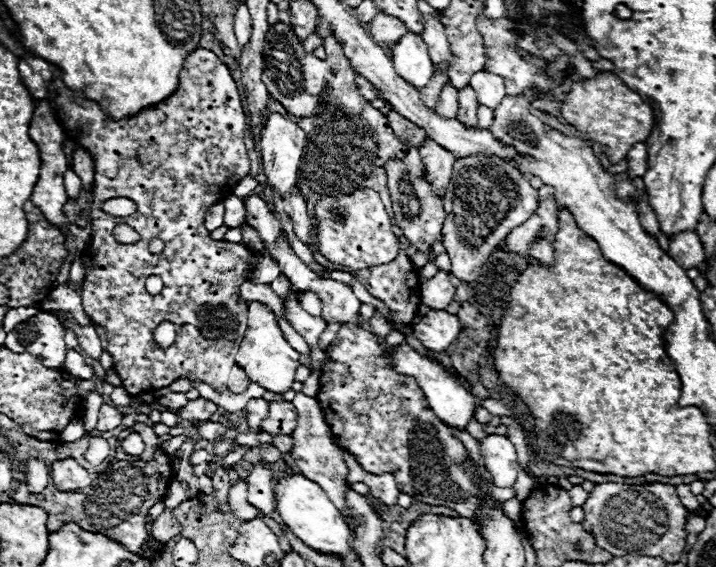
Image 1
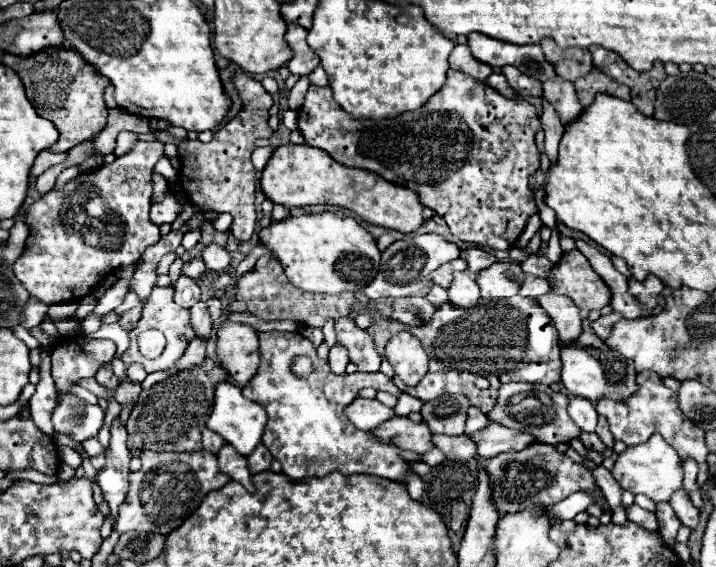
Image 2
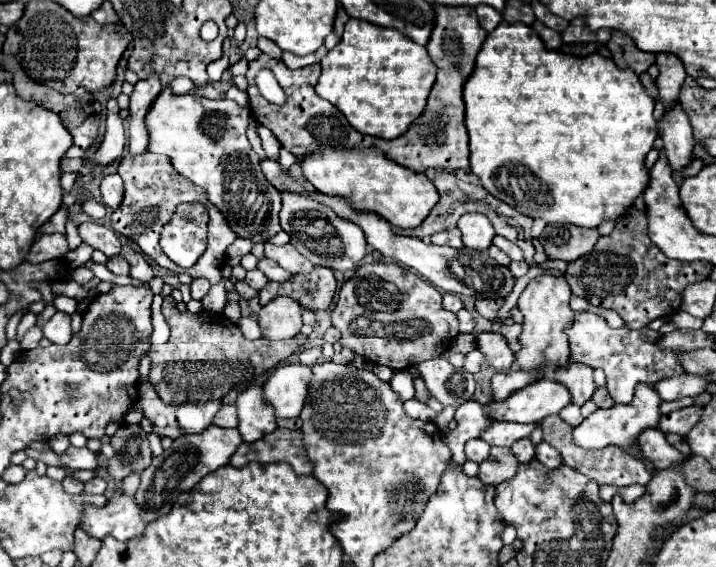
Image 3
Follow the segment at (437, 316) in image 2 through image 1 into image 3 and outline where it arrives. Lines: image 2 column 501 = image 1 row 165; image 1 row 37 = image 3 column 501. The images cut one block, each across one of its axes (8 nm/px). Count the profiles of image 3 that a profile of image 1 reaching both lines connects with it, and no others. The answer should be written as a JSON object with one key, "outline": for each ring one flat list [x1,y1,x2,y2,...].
{"outline":[[512,324,512,326,502,326,500,330,498,330,506,340,508,340,508,344,510,344,510,348,514,350,514,352,518,352,522,346,520,346,520,340,518,340,518,336,520,336,520,332,522,332,522,324]]}

